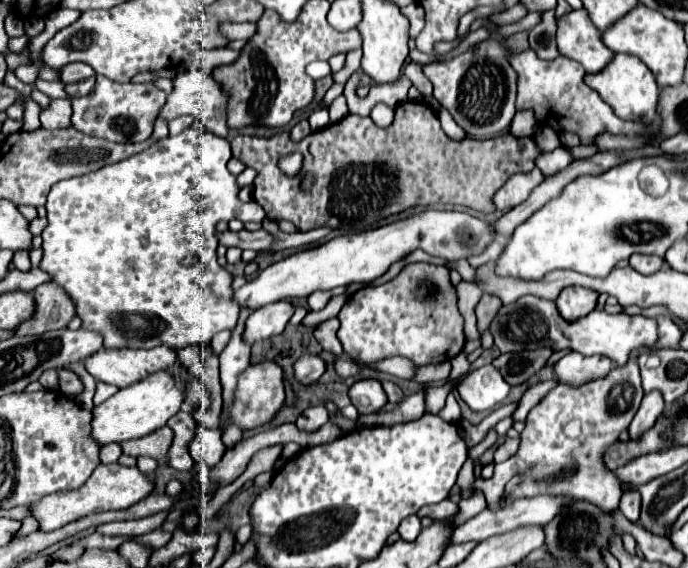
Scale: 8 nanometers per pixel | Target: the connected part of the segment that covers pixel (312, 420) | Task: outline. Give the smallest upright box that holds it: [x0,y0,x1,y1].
[297,405,329,431]

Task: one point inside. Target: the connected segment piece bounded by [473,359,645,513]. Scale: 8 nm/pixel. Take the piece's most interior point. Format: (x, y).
(561, 450)

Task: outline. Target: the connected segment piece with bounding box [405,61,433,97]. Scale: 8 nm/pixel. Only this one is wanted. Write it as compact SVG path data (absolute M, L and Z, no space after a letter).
M407 63L405 67L405 77L409 77L409 81L421 91L423 97L429 97L433 93L433 87L429 83L429 79L423 75L423 67L419 63Z

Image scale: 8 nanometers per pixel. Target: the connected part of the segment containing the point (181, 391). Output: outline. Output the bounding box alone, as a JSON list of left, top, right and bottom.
[91,371,187,445]

